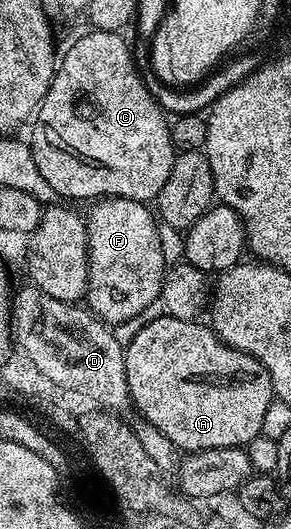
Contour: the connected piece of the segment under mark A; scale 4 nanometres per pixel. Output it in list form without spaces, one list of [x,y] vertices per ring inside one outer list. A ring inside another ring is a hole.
[[[163,316],[148,322],[135,339],[124,346],[124,353],[132,408],[158,428],[177,449],[231,449],[258,440],[263,415],[275,399],[271,379],[255,358],[220,341],[208,324]]]

